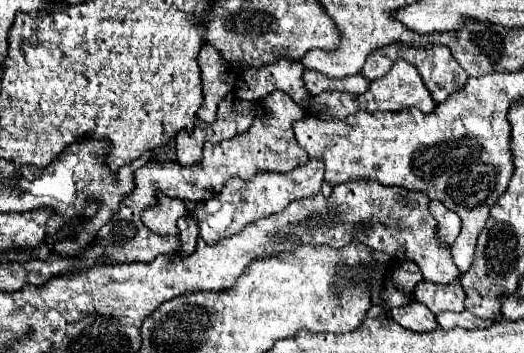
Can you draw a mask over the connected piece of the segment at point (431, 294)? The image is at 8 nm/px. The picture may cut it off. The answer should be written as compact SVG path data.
M422 280L416 290L414 290L416 302L424 304L430 312L462 312L464 310L464 290L460 282L450 282L450 284L434 284Z

